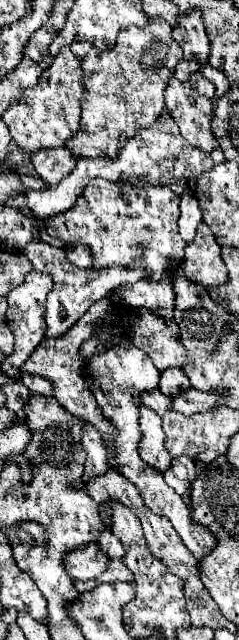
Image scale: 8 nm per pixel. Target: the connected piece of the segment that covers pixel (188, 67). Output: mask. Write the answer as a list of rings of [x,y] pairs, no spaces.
[[[182,59],[176,69],[174,69],[174,77],[180,81],[180,83],[186,83],[190,79],[190,75],[194,71],[200,69],[200,63],[196,63],[196,59]]]

